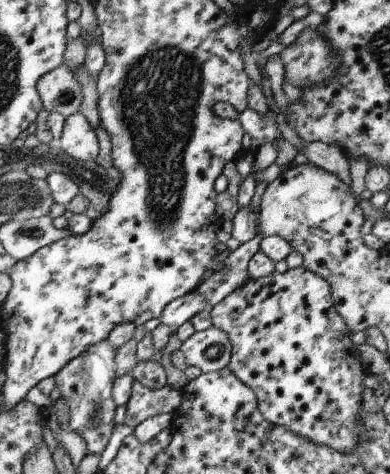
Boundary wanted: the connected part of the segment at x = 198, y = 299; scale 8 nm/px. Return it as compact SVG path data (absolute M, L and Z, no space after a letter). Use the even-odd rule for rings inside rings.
M198 291L189 292L183 297L173 300L164 308L160 322L171 328L179 327L188 322L193 316L204 310L206 301Z

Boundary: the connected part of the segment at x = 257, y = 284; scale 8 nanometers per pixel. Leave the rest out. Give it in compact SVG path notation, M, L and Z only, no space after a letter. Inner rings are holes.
M302 265L296 268L289 268L284 273L275 271L266 278L249 278L211 309L211 319L214 327L223 329L230 337L234 354L231 356L231 362L228 368L230 368L244 384L247 384L255 391L259 399L259 408L272 424L284 425L292 432L302 436L308 436L311 441L316 440L316 444L330 446L330 448L336 449L338 452L349 453L358 448L359 440L363 439L363 425L359 420L359 416L363 414L362 400L364 392L366 392L366 387L362 385L362 381L366 378L367 373L364 373L363 370L368 370L368 368L360 362L356 345L352 344L352 340L350 339L352 332L347 327L343 317L340 316L331 293L331 285L327 280L324 280L324 277L318 276L315 272L304 268L304 265Z

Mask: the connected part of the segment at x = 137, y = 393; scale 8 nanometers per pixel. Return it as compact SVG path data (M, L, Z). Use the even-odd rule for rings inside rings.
M134 381L124 424L133 429L146 419L162 413L173 413L182 402L182 393L170 385L161 389L149 389L138 381Z

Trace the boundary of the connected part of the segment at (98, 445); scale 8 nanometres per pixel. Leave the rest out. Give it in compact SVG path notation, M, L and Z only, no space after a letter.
M104 340L88 347L82 355L71 360L54 376L56 387L60 389L61 397L66 399L70 408L70 421L66 428L82 435L87 444L87 454L100 455L112 436L112 418L117 405L113 396L115 380L118 378L115 368L116 354L117 350L108 340Z

